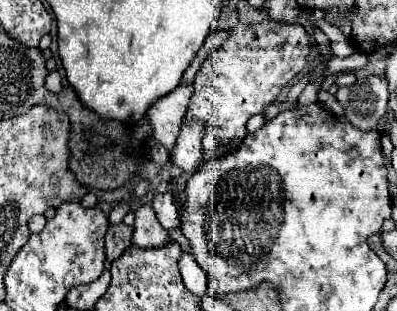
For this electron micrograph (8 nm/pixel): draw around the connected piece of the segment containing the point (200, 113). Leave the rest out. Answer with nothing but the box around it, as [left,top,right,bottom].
[183,21,311,145]

